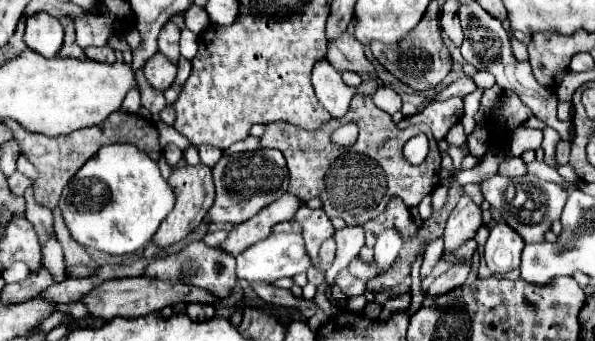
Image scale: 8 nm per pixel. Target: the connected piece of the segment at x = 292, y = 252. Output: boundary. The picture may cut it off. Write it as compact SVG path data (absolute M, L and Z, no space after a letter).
M270 233L266 239L248 247L244 253L236 257L238 261L238 277L248 283L276 283L282 277L294 277L298 273L306 273L314 269L312 259L304 249L304 239L300 233Z

